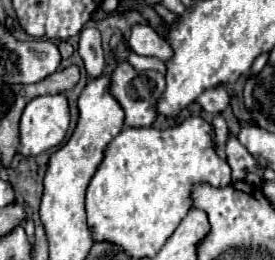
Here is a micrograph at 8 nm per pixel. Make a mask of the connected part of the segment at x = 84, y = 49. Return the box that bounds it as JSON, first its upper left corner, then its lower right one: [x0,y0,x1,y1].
[78,27,106,77]

